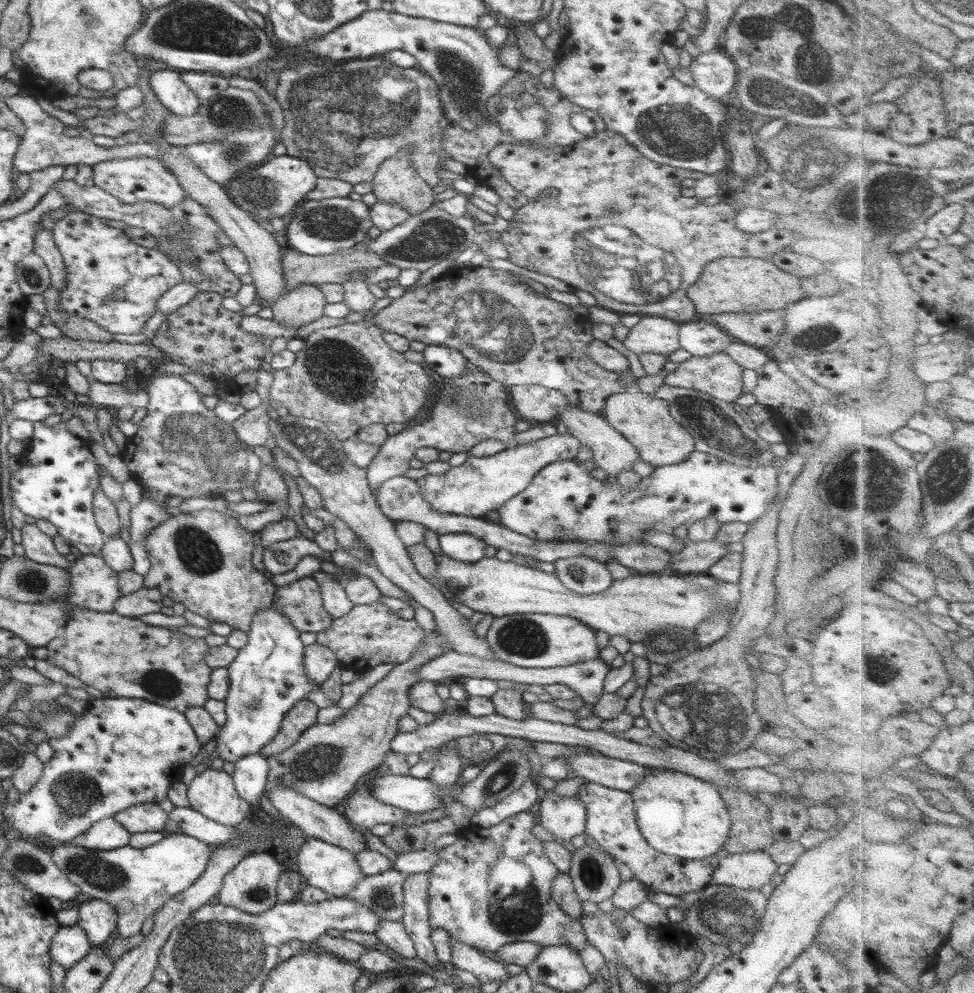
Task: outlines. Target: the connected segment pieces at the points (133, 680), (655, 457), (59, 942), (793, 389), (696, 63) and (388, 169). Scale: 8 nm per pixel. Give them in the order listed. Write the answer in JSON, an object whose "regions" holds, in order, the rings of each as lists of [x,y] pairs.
{"regions":[[[[66,607],[70,618],[60,639],[44,646],[49,664],[99,690],[105,698],[141,699],[180,713],[192,706],[201,707],[208,699],[206,686],[212,668],[202,661],[203,653],[209,648],[203,638],[145,625],[113,612]]],[[[623,392],[611,394],[603,405],[607,424],[616,430],[639,453],[639,460],[655,468],[683,462],[695,450],[693,437],[675,422],[668,411],[667,403],[648,394]]],[[[61,926],[50,942],[50,960],[65,970],[79,962],[92,948],[83,930],[73,926]]],[[[770,359],[759,369],[755,370],[757,374],[757,384],[753,386],[751,394],[755,394],[755,400],[759,404],[765,404],[765,407],[789,406],[798,408],[801,412],[808,413],[811,410],[812,402],[806,391],[797,386],[795,382],[786,376],[779,368],[775,359]]],[[[720,48],[708,53],[698,53],[688,68],[695,86],[709,98],[724,100],[737,83],[736,65]]],[[[403,147],[387,157],[377,167],[371,181],[377,201],[399,205],[414,215],[429,208],[435,202],[435,194],[418,175],[410,154],[410,148]]]]}

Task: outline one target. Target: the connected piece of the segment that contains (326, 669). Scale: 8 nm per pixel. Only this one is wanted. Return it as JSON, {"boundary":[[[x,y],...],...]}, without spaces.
{"boundary":[[[313,643],[303,647],[302,667],[307,680],[317,682],[319,685],[337,665],[334,652],[326,646]]]}

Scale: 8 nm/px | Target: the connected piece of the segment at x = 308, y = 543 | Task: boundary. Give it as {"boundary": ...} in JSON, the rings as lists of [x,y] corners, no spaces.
{"boundary":[[[308,533],[270,544],[262,552],[263,566],[267,570],[266,573],[269,572],[271,575],[290,571],[307,559],[320,562],[332,560],[332,555],[323,552]]]}

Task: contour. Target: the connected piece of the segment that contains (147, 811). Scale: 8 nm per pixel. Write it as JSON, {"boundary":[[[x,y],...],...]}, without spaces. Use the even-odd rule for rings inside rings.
{"boundary":[[[151,802],[131,806],[112,818],[130,834],[163,833],[163,826],[168,820],[166,813],[158,804]]]}

